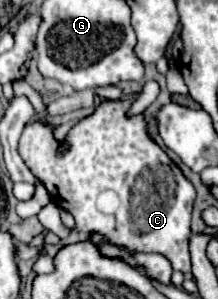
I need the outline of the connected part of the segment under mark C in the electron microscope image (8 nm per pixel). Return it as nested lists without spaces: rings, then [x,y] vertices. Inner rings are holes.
[[[136,93],[98,103],[62,141],[54,137],[52,125],[32,121],[20,135],[18,153],[44,183],[50,199],[76,219],[74,233],[62,239],[60,245],[84,241],[88,233],[98,231],[114,245],[130,251],[162,253],[170,259],[173,270],[190,273],[188,237],[192,235],[190,215],[196,189],[150,137],[144,115],[126,115],[134,101]]]

